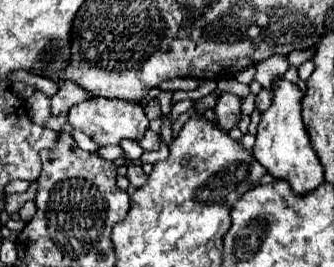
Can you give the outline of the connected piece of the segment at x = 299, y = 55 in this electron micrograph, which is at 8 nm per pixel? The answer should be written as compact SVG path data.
M316 47L308 50L293 50L287 56L286 59L291 65L299 66L305 61L312 60L316 52Z

